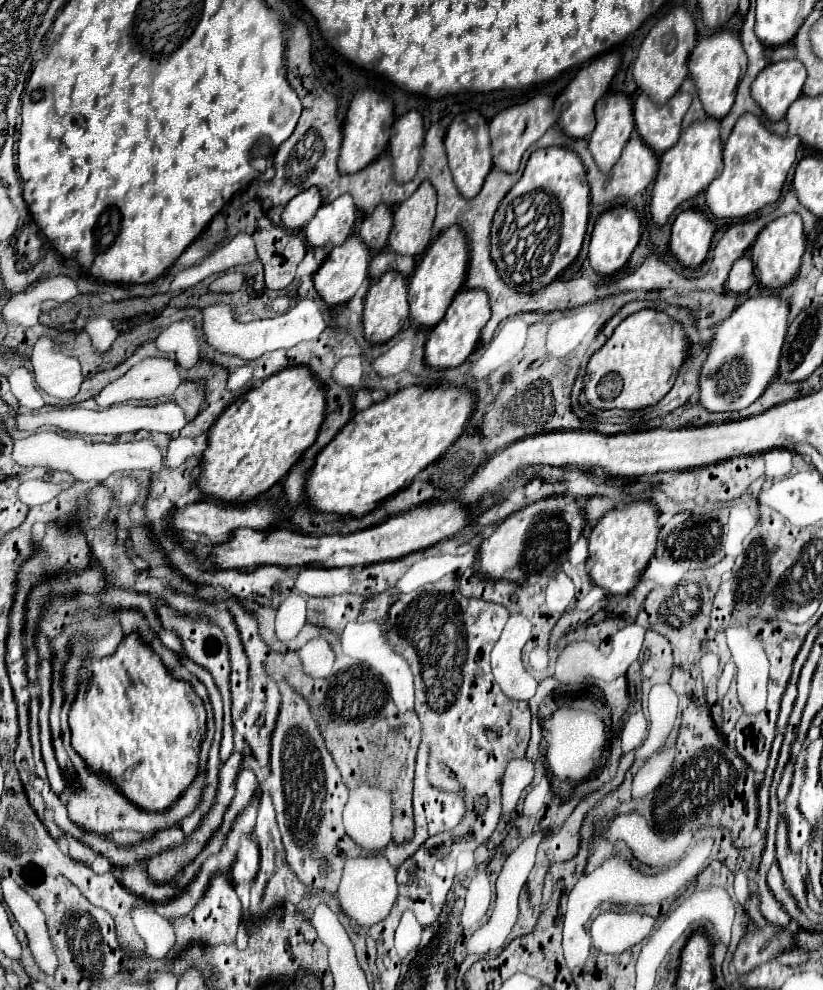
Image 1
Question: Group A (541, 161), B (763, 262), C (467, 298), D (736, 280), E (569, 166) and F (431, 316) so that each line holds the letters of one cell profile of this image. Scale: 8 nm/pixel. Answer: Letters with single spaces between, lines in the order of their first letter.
A E
B
C
D
F

